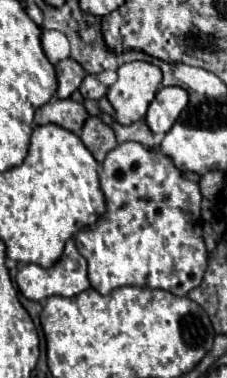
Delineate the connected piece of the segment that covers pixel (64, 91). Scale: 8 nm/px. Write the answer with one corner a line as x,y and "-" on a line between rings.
63,59
55,65
55,71
57,71
57,81
59,81
59,89
57,89
57,97
59,99
69,99
73,91
79,89
83,77
85,77
85,71
83,67
73,61
73,59

